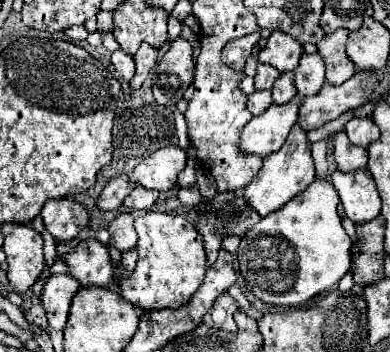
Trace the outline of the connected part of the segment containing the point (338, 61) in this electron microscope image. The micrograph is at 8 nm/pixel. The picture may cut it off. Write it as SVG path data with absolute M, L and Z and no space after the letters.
M339 29L331 35L325 35L317 43L317 49L323 55L325 65L327 65L327 81L331 85L341 85L351 77L351 73L355 73L355 65L345 53L347 37L349 37L349 31Z

